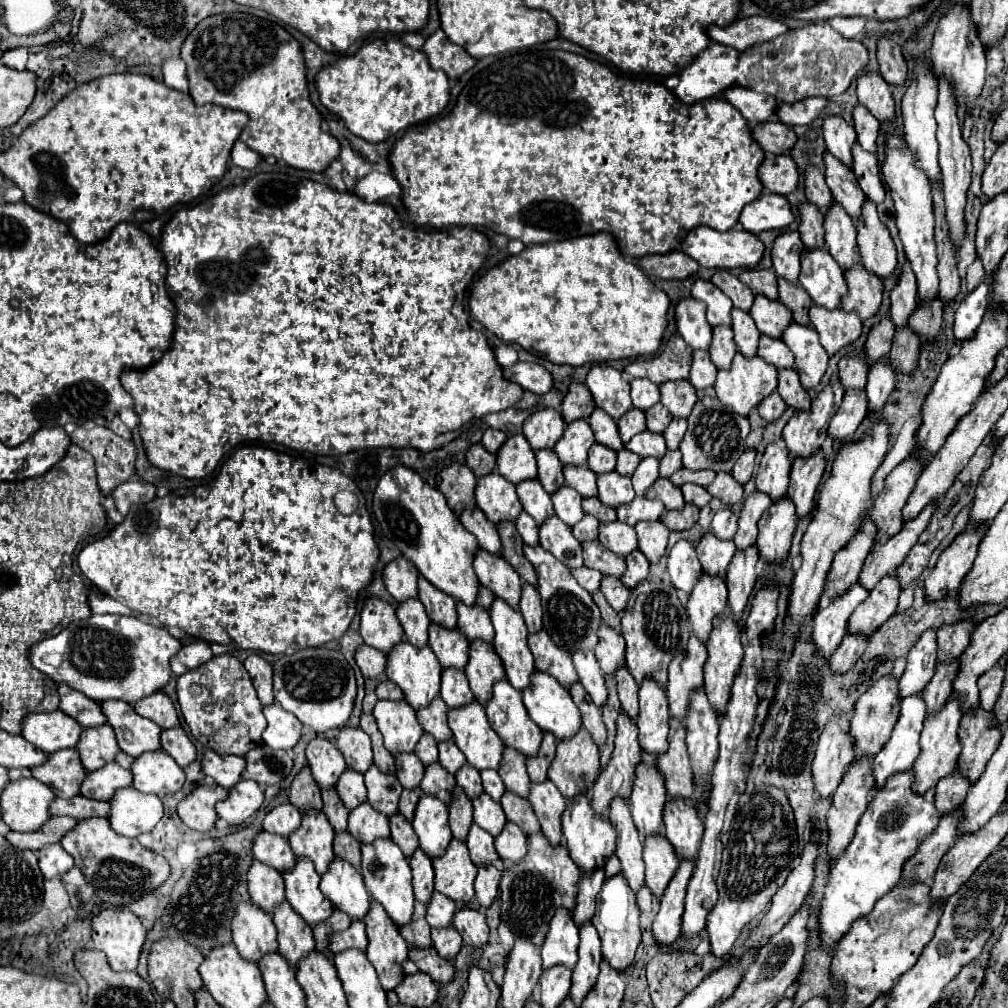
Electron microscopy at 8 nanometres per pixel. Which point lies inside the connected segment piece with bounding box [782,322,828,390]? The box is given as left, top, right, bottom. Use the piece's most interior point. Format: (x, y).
(811, 359)

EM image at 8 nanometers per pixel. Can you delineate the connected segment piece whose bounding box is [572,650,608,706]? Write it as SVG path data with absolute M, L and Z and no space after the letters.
M574 650L572 660L574 660L574 668L578 672L580 682L586 688L586 692L590 694L590 698L594 700L594 704L604 706L608 692L604 686L604 674L594 658L594 652L592 650Z

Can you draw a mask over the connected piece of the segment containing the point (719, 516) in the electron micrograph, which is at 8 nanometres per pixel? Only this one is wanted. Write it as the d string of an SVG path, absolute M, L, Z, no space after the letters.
M722 508L716 512L716 516L712 520L712 532L718 538L730 540L736 534L736 520L738 520L738 516L730 508Z

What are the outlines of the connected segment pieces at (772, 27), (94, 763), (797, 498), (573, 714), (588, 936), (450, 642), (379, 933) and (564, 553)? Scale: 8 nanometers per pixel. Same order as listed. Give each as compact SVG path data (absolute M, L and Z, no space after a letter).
M750 16L750 18L738 18L730 26L708 26L706 34L710 34L710 40L724 44L724 46L734 46L738 52L760 44L768 42L770 38L776 38L780 34L786 34L788 28L770 18L770 16Z
M102 724L90 730L82 730L82 738L76 746L80 754L80 762L86 770L98 770L106 762L112 762L120 752L114 730L110 724Z
M818 450L818 454L810 454L810 458L794 458L788 496L792 498L796 506L796 514L800 518L808 516L814 510L814 494L822 480L824 468L826 468L826 460L822 450Z
M534 670L530 684L530 688L522 690L522 700L530 718L558 740L572 738L582 722L570 692L556 678L542 674L540 670Z
M586 922L586 926L580 926L578 964L572 970L572 988L570 988L570 996L578 1006L598 978L600 960L602 960L602 950L598 932L594 930L592 922Z
M430 624L428 644L434 650L438 662L448 668L454 666L462 670L468 662L468 640L462 636L458 628L444 628L438 624Z
M370 900L370 910L366 914L366 936L368 948L366 956L378 972L384 990L394 990L402 982L402 962L408 958L406 940L400 936L398 926L390 920L386 910L378 902Z
M550 516L546 524L540 524L540 546L552 552L568 568L582 566L582 546L572 536L572 528L558 516Z

